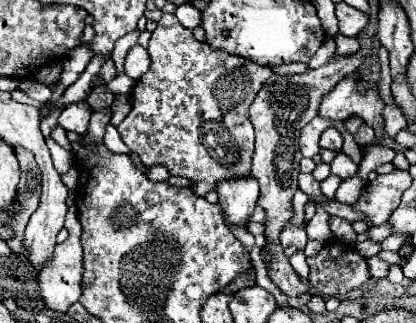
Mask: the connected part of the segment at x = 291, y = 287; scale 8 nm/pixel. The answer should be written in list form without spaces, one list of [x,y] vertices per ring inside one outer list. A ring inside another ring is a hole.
[[[361,31],[355,39],[361,43],[361,47],[353,55],[337,55],[331,61],[327,61],[323,67],[311,69],[303,75],[273,75],[273,79],[269,79],[263,85],[263,89],[257,93],[257,99],[253,101],[249,109],[251,123],[255,125],[255,153],[253,153],[251,173],[261,185],[259,205],[267,211],[265,237],[267,237],[267,243],[273,243],[269,247],[273,255],[269,277],[287,295],[301,295],[309,291],[307,285],[301,283],[301,279],[289,265],[289,259],[283,255],[279,245],[281,227],[285,227],[285,223],[293,217],[291,199],[293,199],[293,193],[297,191],[297,175],[299,175],[299,161],[301,161],[299,131],[317,115],[317,109],[323,101],[321,97],[325,97],[349,73],[355,73],[363,65],[365,57],[373,53],[375,37],[371,37],[367,31]]]

